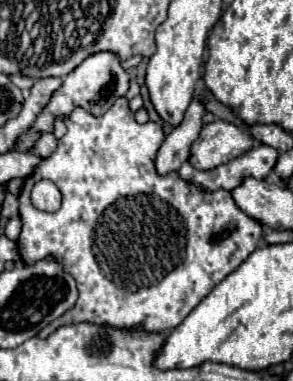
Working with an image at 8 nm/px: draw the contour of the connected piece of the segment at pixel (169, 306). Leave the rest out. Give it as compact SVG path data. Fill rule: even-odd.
M118 98L118 102L100 118L76 108L66 118L66 126L68 132L58 140L56 152L42 160L20 194L22 234L18 238L18 250L22 260L34 264L52 254L64 264L64 270L76 278L80 292L76 306L48 324L38 336L46 338L60 326L76 322L92 322L116 330L140 328L144 332L168 332L168 328L176 328L218 282L234 272L250 252L260 246L262 226L248 218L232 202L232 194L226 190L204 192L200 186L186 184L178 172L158 176L154 170L154 156L164 142L164 132L154 122L138 124L126 98ZM42 178L52 180L62 192L62 206L56 212L42 212L30 202L32 182ZM228 226L234 232L214 244L214 234Z

